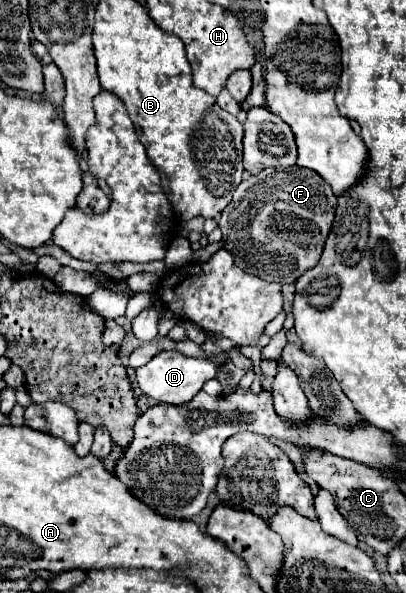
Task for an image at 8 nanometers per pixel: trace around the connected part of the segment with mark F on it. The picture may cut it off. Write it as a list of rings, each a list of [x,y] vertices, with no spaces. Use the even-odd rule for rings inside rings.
[[[269,166],[263,172],[249,176],[243,180],[233,192],[233,200],[221,212],[219,228],[223,232],[223,246],[235,258],[235,264],[267,282],[277,284],[293,284],[305,270],[313,268],[321,254],[335,218],[337,196],[331,192],[331,186],[319,178],[313,170],[291,166],[287,170],[279,170],[277,166]]]

